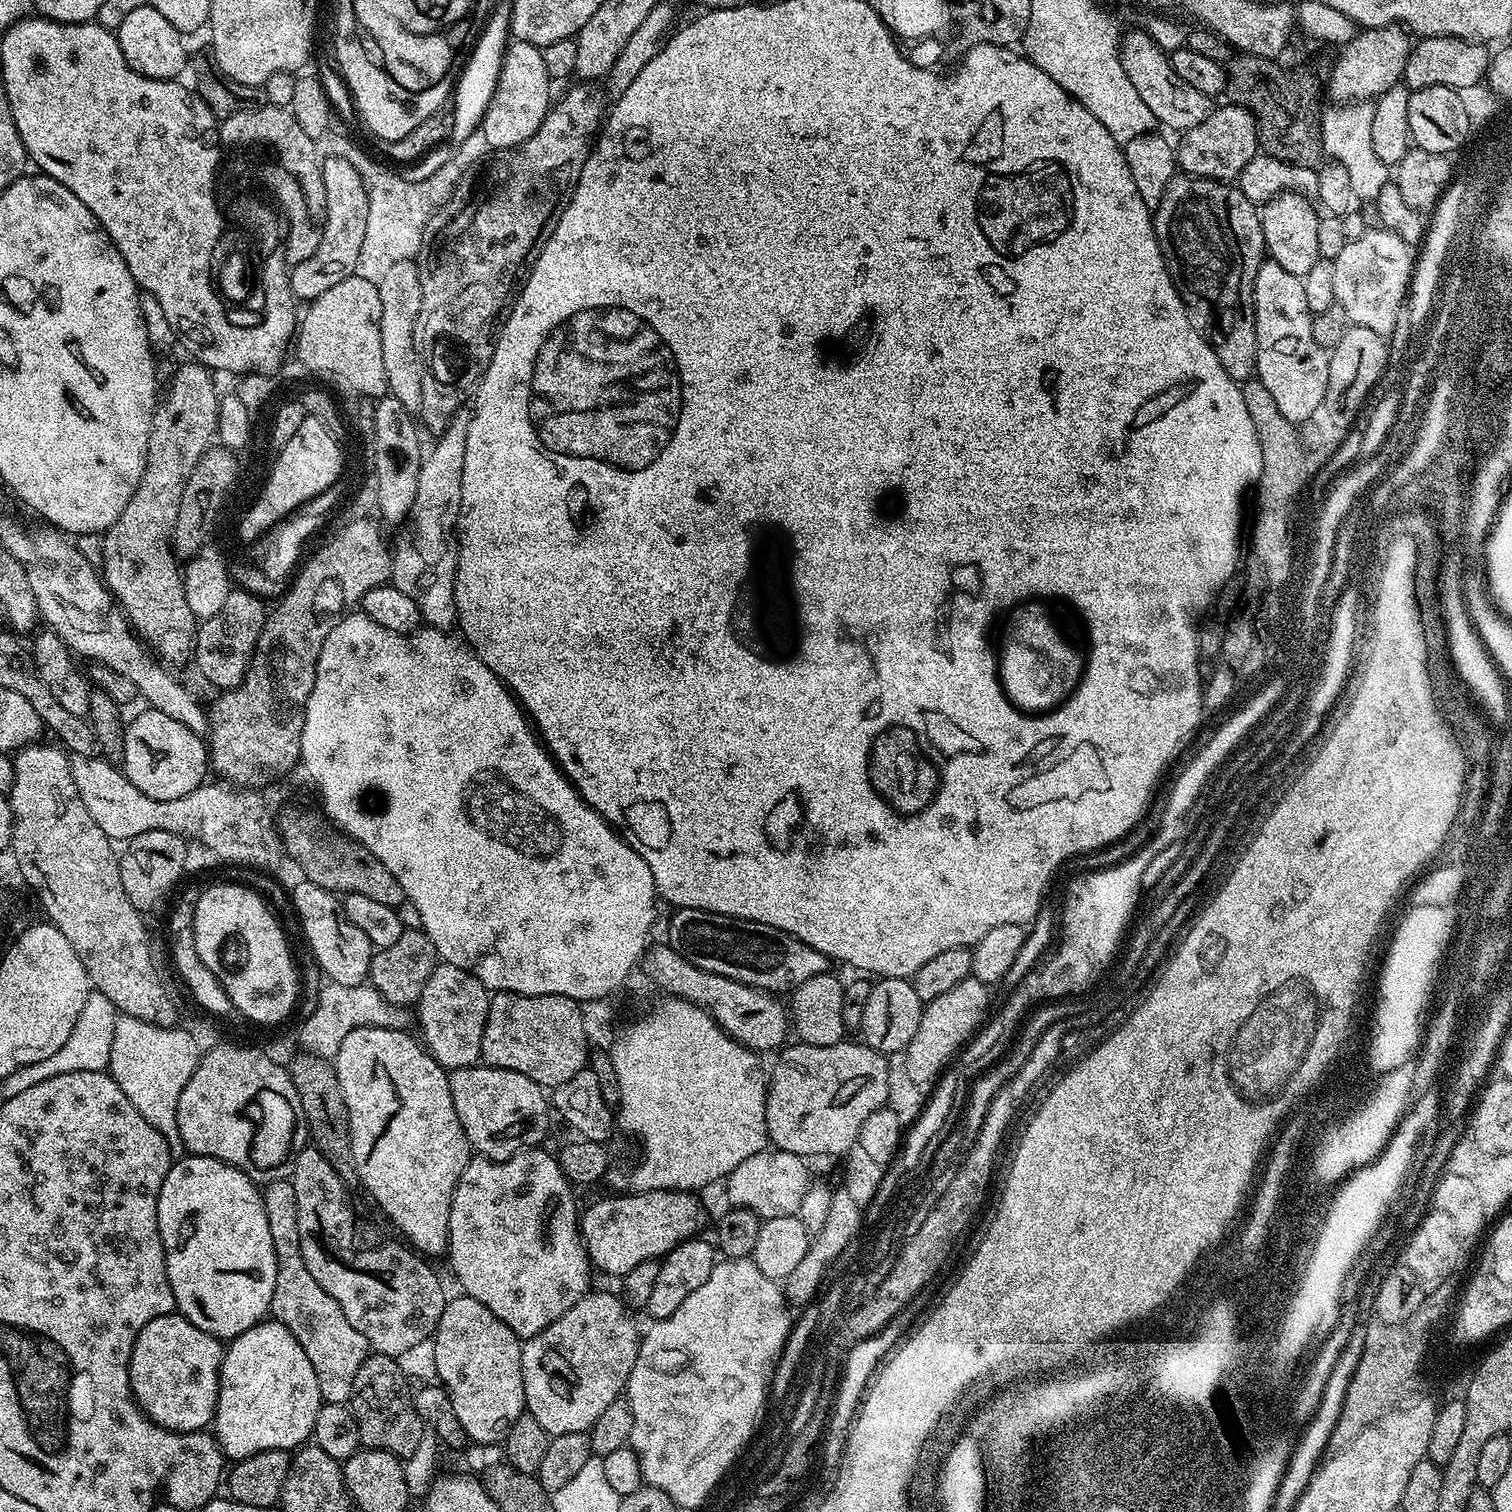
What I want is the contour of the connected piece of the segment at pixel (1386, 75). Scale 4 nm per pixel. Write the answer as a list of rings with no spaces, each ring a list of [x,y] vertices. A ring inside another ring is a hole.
[[[1387,24],[1384,28],[1365,28],[1357,31],[1349,44],[1339,49],[1340,57],[1332,64],[1332,73],[1326,76],[1326,96],[1332,99],[1333,105],[1351,104],[1357,101],[1372,102],[1395,83],[1403,81],[1406,70],[1406,58],[1410,54],[1413,41],[1409,33],[1399,24]]]

